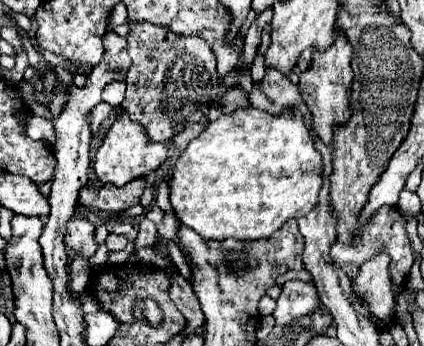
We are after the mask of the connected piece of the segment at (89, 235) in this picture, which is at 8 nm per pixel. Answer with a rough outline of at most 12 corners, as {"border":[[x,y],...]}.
{"border":[[70,221],[66,247],[90,259],[98,251],[96,229]]}

